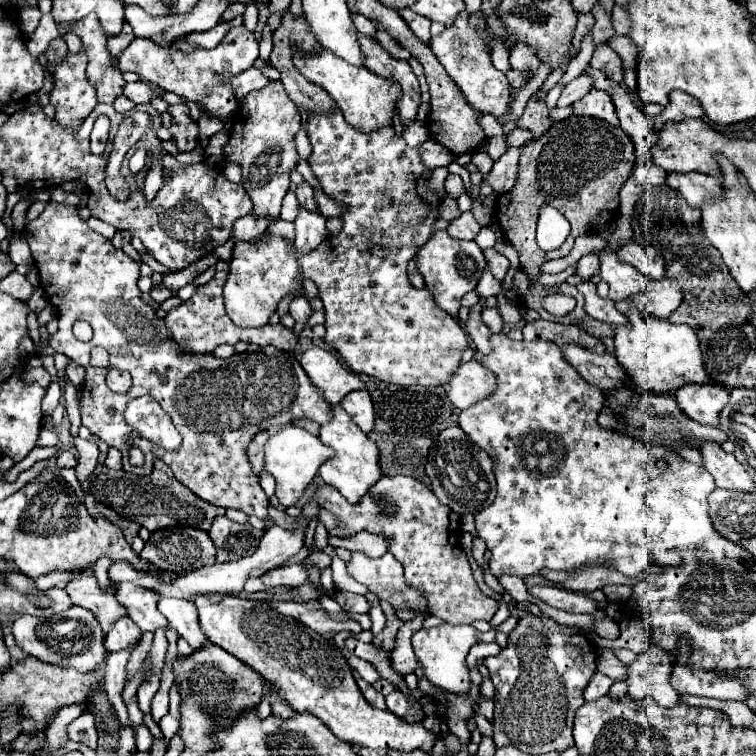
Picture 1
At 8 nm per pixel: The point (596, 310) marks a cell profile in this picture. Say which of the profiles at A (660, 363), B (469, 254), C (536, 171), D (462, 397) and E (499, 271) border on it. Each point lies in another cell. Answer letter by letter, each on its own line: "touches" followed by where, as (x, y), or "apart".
A: touches (624, 325)
B: apart
C: touches (588, 314)
D: apart
E: apart

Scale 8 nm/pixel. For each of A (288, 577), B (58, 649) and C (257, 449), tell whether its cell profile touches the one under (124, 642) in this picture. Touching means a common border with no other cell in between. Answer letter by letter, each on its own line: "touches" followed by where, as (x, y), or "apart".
A: apart
B: touches (104, 644)
C: apart

